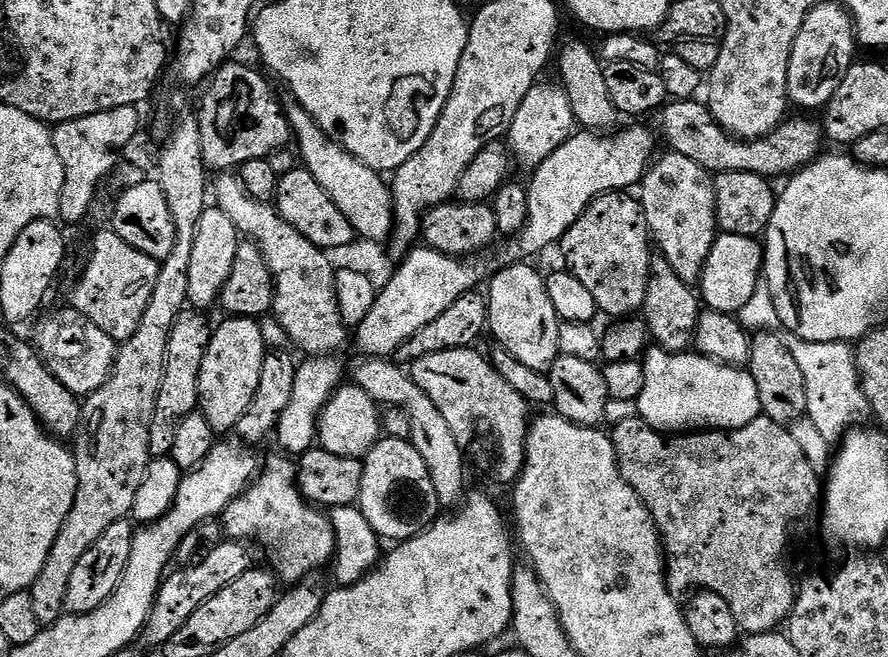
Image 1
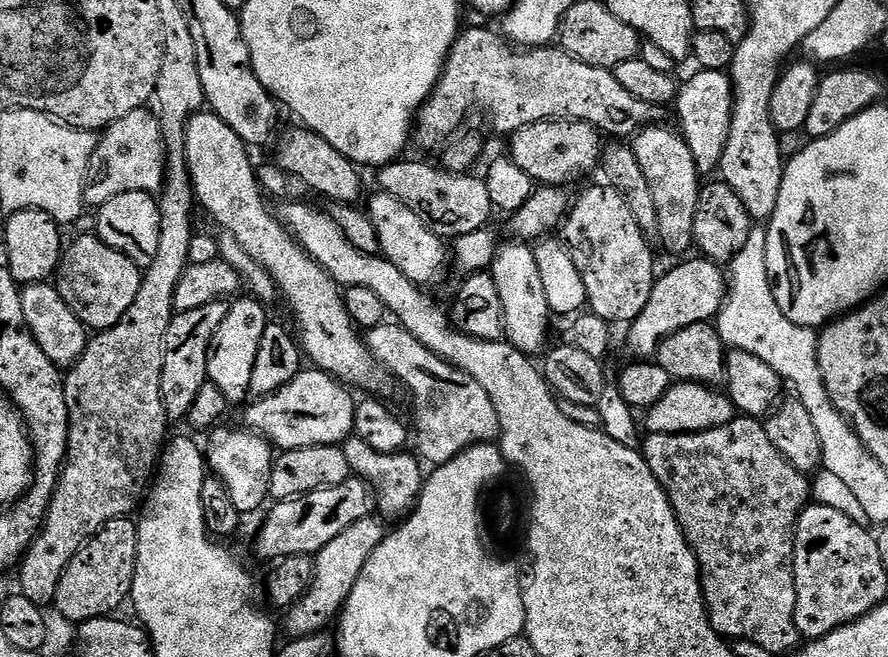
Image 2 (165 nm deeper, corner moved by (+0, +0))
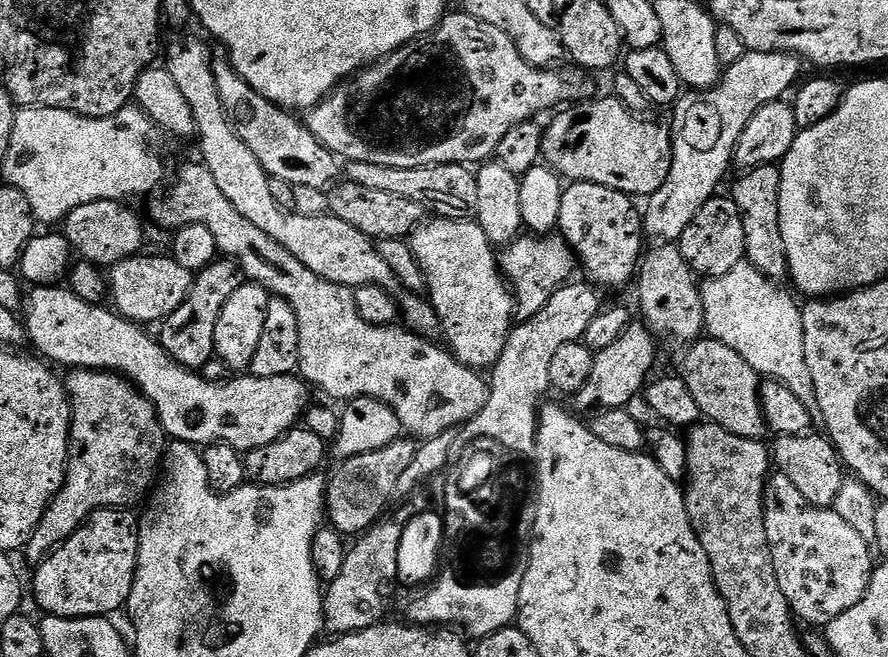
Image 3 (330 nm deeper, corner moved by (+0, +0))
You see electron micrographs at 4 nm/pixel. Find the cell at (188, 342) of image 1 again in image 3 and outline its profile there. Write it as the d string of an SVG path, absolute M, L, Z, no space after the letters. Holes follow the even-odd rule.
M218 258L210 266L195 273L190 294L186 294L186 302L174 310L159 325L158 339L161 346L183 368L198 370L206 366L216 354L214 350L214 326L218 326L218 317L222 315L222 306L230 299L230 294L238 290L246 282L244 271L236 265L235 260Z

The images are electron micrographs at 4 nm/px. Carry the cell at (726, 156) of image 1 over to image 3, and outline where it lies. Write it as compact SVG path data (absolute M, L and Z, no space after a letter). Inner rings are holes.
M463 10L449 11L432 31L424 36L419 36L416 40L411 40L409 44L402 45L398 50L394 50L388 56L383 56L380 60L369 64L368 67L361 68L355 76L333 88L324 97L321 104L307 109L306 127L310 130L310 134L314 134L314 138L318 138L318 142L322 142L322 146L326 146L326 150L332 152L333 157L340 159L341 156L344 162L353 164L366 162L374 166L390 166L391 168L417 168L418 166L434 166L435 164L479 166L489 158L495 157L496 147L502 142L502 138L506 138L506 134L510 134L510 130L514 130L514 126L539 117L541 115L539 112L544 112L547 108L556 110L561 106L571 106L577 102L593 99L593 77L585 69L575 66L564 67L536 68L530 62L526 62L526 58L522 58L522 54L518 54L514 42L506 34L502 34L502 30L498 30L498 26L478 22L478 18L474 18Z

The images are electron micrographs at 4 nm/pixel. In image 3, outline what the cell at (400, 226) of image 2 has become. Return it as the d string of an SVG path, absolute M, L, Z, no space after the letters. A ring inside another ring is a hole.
M443 218L421 224L410 243L418 266L422 266L427 299L436 307L440 332L449 340L452 355L468 368L491 369L500 361L516 316L516 301L500 272L494 245L472 220Z

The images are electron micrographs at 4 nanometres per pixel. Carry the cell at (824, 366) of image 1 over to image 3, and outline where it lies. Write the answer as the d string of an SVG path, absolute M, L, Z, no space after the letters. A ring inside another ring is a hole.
M747 262L734 266L734 270L730 270L730 274L707 277L707 279L700 284L700 297L702 298L702 306L704 307L704 326L707 335L711 337L711 339L725 343L726 346L730 346L730 348L733 349L735 353L740 354L761 377L777 380L778 382L782 382L790 390L794 390L798 402L802 402L802 406L806 406L808 413L816 418L820 415L820 407L818 406L816 395L814 394L814 378L810 378L810 366L806 366L806 338L802 330L802 308L799 303L796 305L780 287L781 285L777 283L777 281L772 280L768 276L763 276L760 271Z

